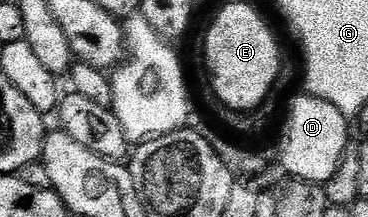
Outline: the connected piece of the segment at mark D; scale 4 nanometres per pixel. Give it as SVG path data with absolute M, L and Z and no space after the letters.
M300 93L300 98L291 102L291 107L286 107L287 123L283 126L283 135L279 138L279 162L283 165L283 174L292 178L300 178L306 182L325 184L333 172L337 172L339 162L343 159L343 153L349 149L347 142L348 115L342 114L333 104L329 104L324 98L314 98L312 94Z

